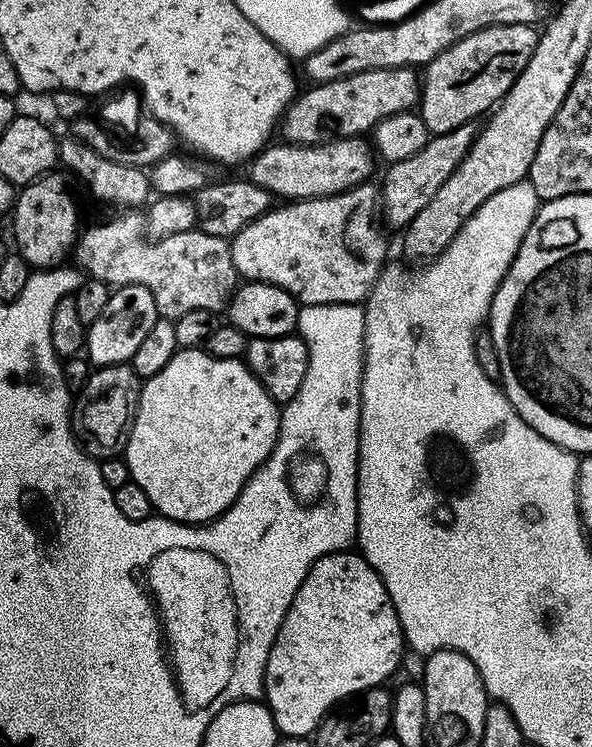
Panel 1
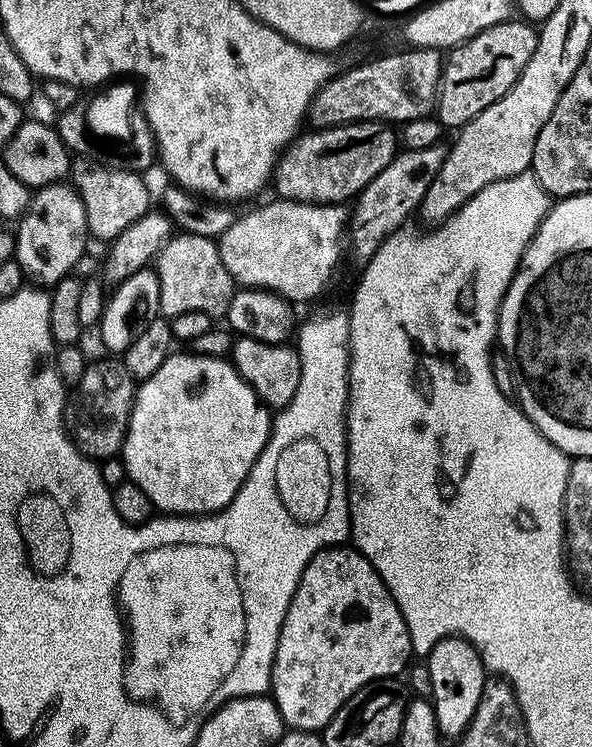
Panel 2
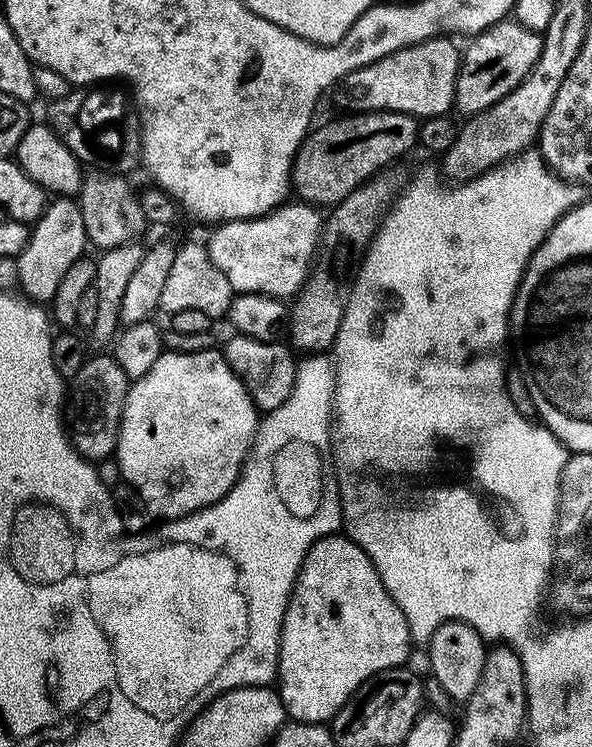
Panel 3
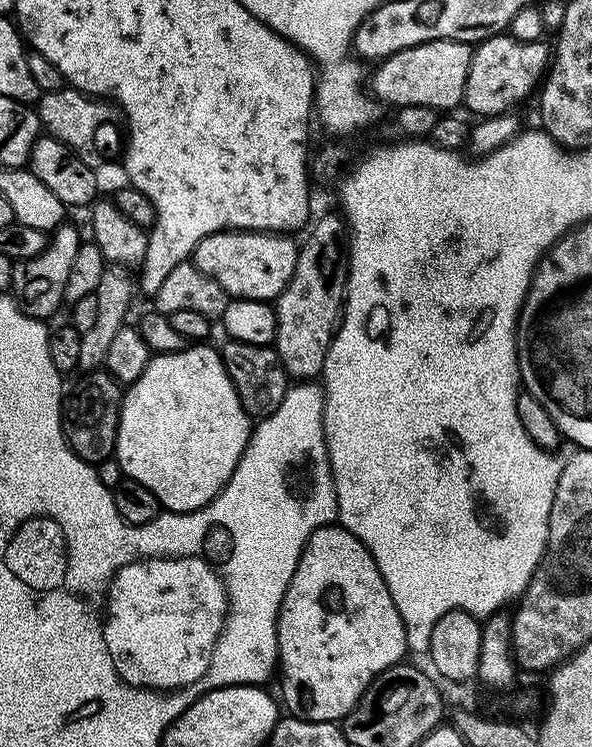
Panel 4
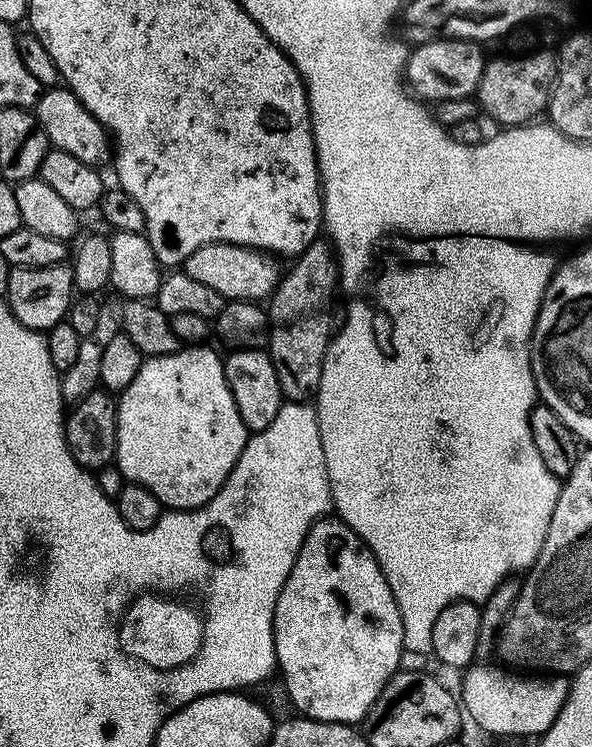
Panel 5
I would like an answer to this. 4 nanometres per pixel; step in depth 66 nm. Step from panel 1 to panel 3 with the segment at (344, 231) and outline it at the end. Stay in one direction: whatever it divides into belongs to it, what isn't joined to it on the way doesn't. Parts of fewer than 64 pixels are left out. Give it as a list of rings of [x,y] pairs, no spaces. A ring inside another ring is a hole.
[[[285,203],[266,216],[256,217],[255,220],[229,220],[211,229],[212,237],[206,240],[210,262],[222,274],[226,274],[226,282],[230,282],[233,293],[257,292],[263,296],[292,298],[304,287],[310,265],[313,263],[312,254],[316,248],[318,250],[318,241],[322,236],[322,216],[319,216],[316,213],[319,211],[309,203],[292,203]]]

